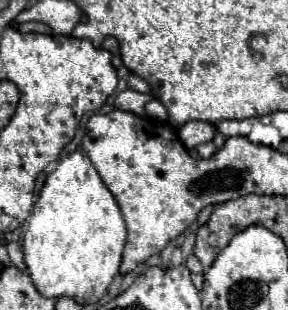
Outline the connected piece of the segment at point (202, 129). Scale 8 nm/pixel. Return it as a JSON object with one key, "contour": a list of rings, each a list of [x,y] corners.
{"contour":[[[188,121],[184,127],[178,129],[178,137],[188,149],[194,149],[196,145],[204,141],[212,141],[214,137],[214,125],[206,121]]]}

